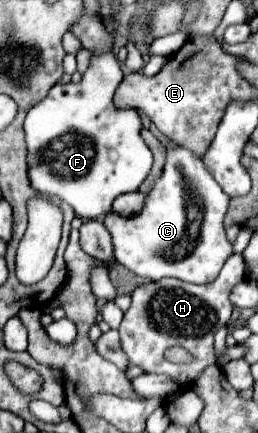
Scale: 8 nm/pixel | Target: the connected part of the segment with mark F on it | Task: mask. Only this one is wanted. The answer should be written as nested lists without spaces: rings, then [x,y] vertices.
[[[108,50],[102,54],[92,54],[90,66],[78,84],[58,82],[42,102],[30,108],[24,120],[28,164],[30,164],[28,176],[34,184],[34,190],[46,196],[48,194],[60,196],[76,210],[76,216],[84,220],[106,216],[112,208],[112,202],[118,196],[128,192],[138,192],[138,186],[144,182],[152,166],[152,154],[144,138],[140,136],[142,130],[140,114],[134,108],[120,110],[114,106],[114,92],[120,86],[120,82],[122,82],[122,70],[114,52]]]

